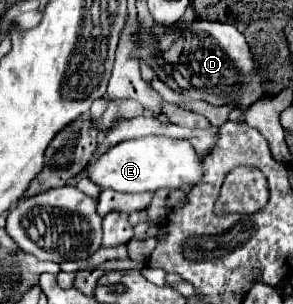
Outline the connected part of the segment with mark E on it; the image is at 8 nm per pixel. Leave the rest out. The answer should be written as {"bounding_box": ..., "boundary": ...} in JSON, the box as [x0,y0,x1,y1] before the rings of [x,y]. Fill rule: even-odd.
{"bounding_box":[86,136,204,192],"boundary":[[[142,136],[116,144],[104,156],[92,160],[86,172],[100,188],[112,188],[116,192],[156,192],[160,188],[180,190],[182,186],[196,186],[204,176],[202,164],[204,162],[192,148],[190,140],[170,136]]]}

